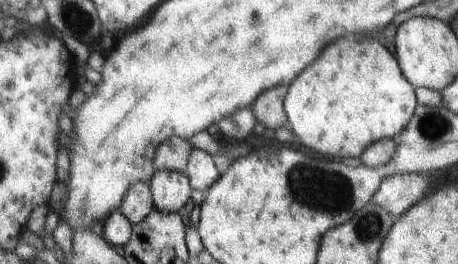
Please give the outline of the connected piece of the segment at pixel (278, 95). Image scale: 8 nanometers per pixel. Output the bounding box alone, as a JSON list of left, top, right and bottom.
[252,85,292,131]

